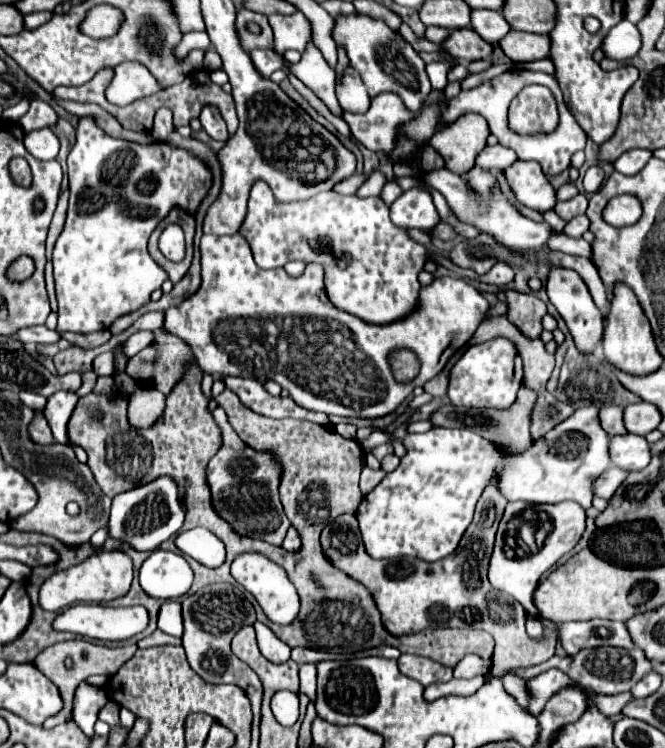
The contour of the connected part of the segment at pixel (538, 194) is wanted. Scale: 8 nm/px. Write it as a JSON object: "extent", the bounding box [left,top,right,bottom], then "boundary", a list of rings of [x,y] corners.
{"extent":[506,160,556,214],"boundary":[[[518,160],[514,166],[506,168],[508,184],[512,186],[516,198],[540,214],[556,206],[556,190],[540,170],[536,162]]]}

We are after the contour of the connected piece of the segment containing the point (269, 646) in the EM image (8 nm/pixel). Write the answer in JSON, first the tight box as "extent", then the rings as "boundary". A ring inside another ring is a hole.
{"extent":[254,622,290,664],"boundary":[[[256,622],[254,628],[256,628],[256,636],[258,636],[258,648],[270,662],[280,664],[290,658],[290,646],[284,644],[280,638],[276,638],[276,634],[266,624]]]}

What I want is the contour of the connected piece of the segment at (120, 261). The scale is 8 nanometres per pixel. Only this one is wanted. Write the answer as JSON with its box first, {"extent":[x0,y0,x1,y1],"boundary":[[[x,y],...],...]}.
{"extent":[52,116,212,334],"boundary":[[[80,116],[76,126],[76,142],[68,154],[68,178],[68,218],[52,256],[58,296],[56,332],[90,334],[110,328],[116,318],[144,306],[150,300],[150,294],[160,288],[164,280],[168,280],[166,270],[162,270],[146,250],[148,238],[170,210],[178,208],[190,216],[196,214],[200,202],[206,198],[212,186],[212,172],[206,162],[190,150],[176,148],[168,142],[136,144],[112,138],[96,124],[92,116]]]}

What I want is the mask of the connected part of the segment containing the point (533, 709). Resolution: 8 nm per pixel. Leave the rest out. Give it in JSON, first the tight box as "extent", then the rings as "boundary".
{"extent":[526,668,576,716],"boundary":[[[550,668],[550,670],[538,674],[536,678],[530,678],[526,682],[526,688],[530,694],[528,712],[532,716],[538,716],[544,710],[546,700],[550,700],[550,696],[560,692],[562,688],[568,688],[568,686],[576,686],[576,682],[558,668]]]}

